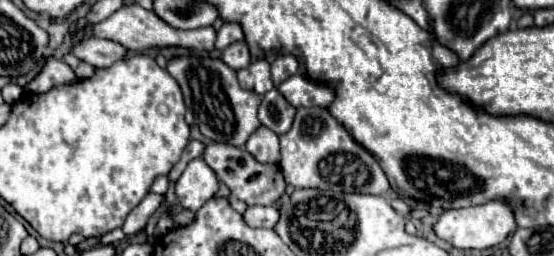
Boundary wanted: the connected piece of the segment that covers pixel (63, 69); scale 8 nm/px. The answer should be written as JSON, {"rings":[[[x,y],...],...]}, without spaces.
{"rings":[[[47,57],[45,65],[37,73],[37,77],[25,85],[25,91],[45,93],[47,89],[51,89],[55,85],[65,85],[65,83],[71,83],[71,81],[77,81],[73,69],[65,61],[61,61],[61,59]]]}

